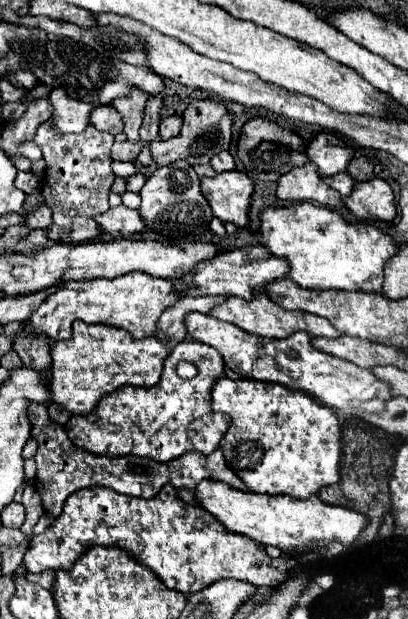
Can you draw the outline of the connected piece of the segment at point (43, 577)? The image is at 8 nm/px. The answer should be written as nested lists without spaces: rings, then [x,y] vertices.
[[[47,570],[47,572],[39,572],[39,574],[27,572],[27,580],[35,582],[35,584],[41,584],[41,586],[43,586],[43,588],[47,588],[47,590],[51,590],[53,578],[55,578],[55,572],[53,572],[53,570]]]

